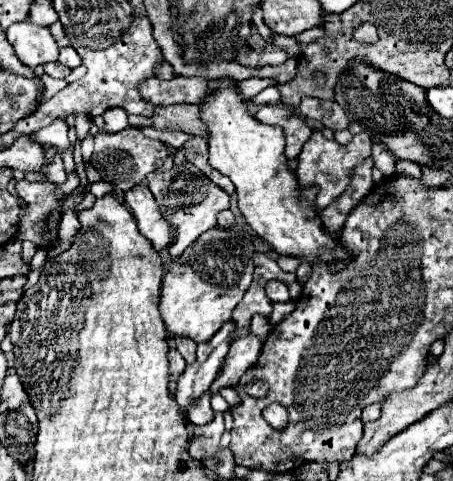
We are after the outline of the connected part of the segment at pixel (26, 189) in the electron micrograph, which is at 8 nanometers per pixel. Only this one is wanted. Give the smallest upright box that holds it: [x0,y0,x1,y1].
[16,181,60,249]

